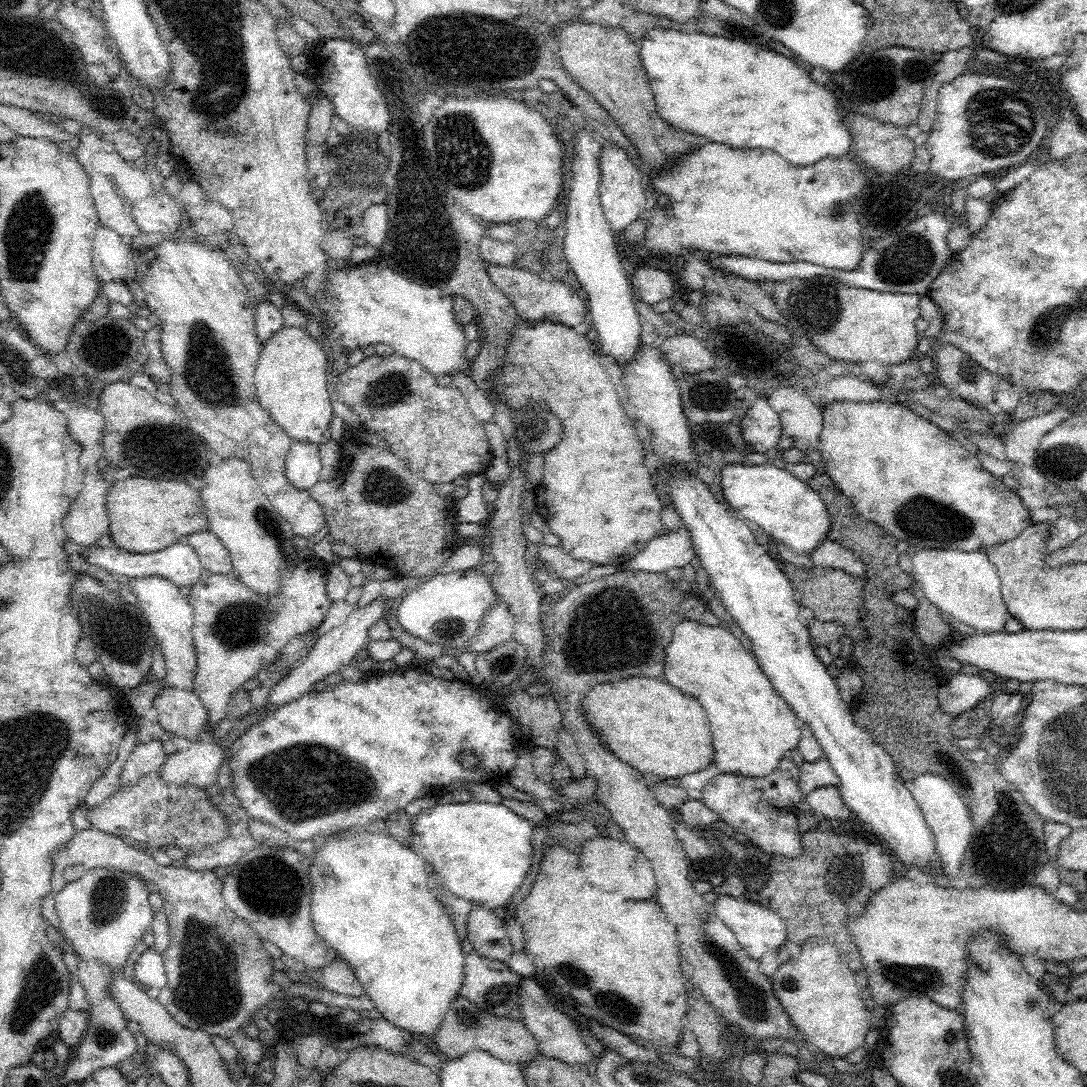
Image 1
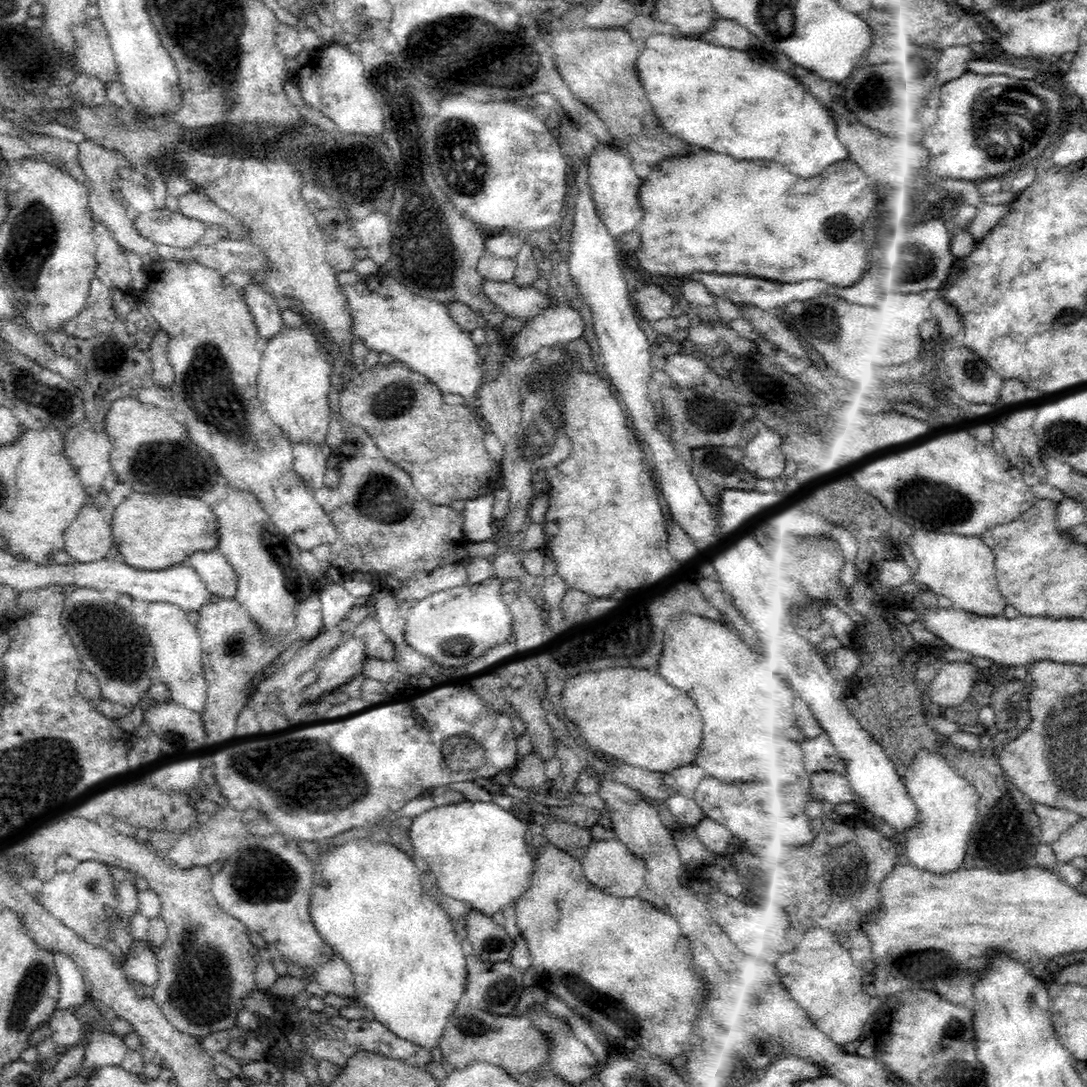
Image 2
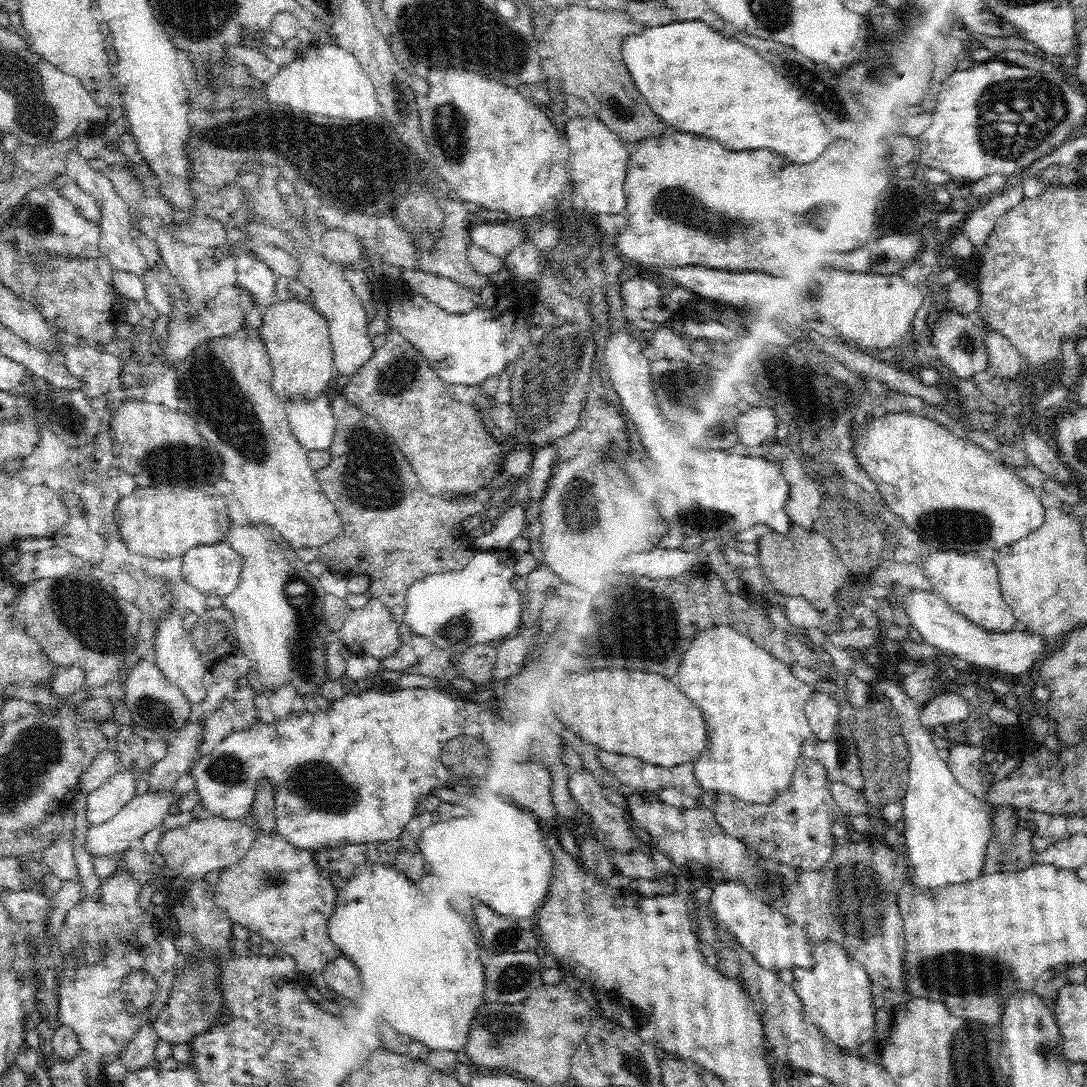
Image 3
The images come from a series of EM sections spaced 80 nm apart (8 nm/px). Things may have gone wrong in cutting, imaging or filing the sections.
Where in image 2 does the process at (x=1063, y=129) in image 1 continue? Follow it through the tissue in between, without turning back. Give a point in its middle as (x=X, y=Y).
(x=1077, y=145)

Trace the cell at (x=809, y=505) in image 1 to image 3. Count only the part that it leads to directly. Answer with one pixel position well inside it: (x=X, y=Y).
(x=710, y=495)

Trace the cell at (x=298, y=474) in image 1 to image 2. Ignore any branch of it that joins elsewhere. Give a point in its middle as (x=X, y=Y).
(x=310, y=457)

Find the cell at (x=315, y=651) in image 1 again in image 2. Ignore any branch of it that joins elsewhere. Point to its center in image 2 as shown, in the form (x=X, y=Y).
(x=346, y=662)

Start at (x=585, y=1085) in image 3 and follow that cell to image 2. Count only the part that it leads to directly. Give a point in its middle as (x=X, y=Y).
(x=572, y=1061)

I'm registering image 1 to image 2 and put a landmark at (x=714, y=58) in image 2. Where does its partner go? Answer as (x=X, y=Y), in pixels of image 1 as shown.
(x=714, y=46)

